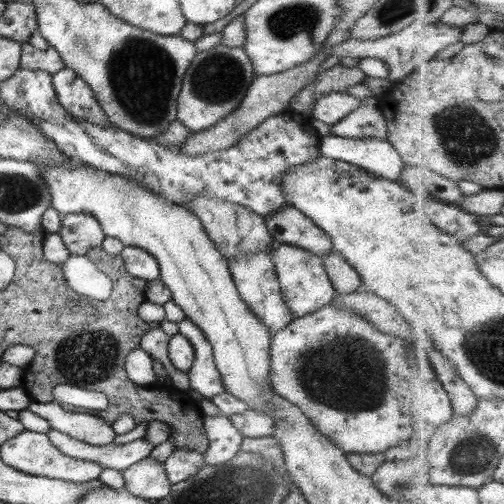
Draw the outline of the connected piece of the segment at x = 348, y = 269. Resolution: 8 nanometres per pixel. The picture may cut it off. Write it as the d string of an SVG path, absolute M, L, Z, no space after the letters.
M337 251L327 253L322 265L335 293L349 294L361 290L359 275Z

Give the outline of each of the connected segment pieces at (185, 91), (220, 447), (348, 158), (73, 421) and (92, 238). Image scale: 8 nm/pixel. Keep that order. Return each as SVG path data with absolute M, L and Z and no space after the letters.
M217 45L209 50L196 51L181 82L176 106L177 121L185 125L189 133L213 126L239 106L254 75L253 64L242 47Z
M203 416L202 426L208 447L202 454L204 464L219 466L233 458L239 450L242 437L227 417Z
M323 133L319 152L326 158L347 162L373 175L400 182L403 164L391 143L385 139L355 139Z
M31 401L26 409L43 418L50 429L90 446L107 446L116 436L111 426L103 420L87 413L66 412L55 401L46 404Z
M80 214L62 216L61 226L56 233L61 237L65 248L71 255L84 255L90 248L100 246L104 237L100 225L92 216Z

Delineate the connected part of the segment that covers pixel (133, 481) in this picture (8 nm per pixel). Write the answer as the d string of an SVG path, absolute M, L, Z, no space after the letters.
M151 457L132 464L121 471L121 475L123 475L122 488L136 498L155 502L169 493L170 484L165 477L163 463Z

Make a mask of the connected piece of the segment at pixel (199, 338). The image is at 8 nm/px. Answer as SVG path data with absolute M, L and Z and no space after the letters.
M190 320L178 322L178 333L184 336L193 347L194 360L190 370L185 374L188 379L188 392L197 400L210 400L224 392L219 374L214 366L213 350L203 332Z

